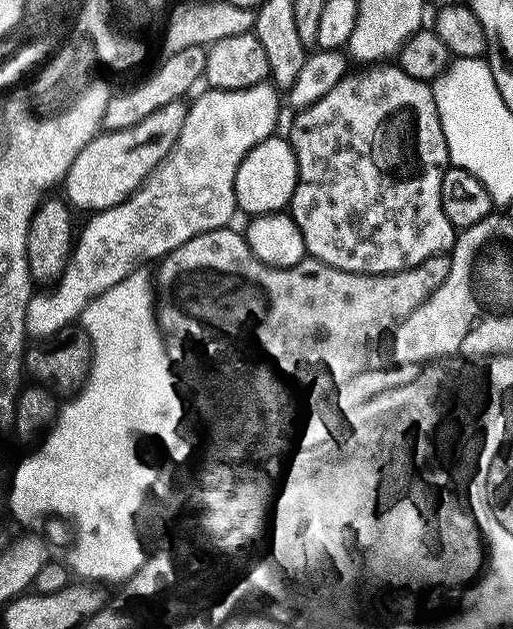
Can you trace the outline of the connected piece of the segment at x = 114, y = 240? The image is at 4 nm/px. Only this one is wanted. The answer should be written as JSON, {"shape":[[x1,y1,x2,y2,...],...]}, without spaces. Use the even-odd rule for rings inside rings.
{"shape":[[261,83,255,88,235,92,211,88,201,95,193,106,191,104,185,116,183,132,180,133,176,147,169,154,164,165,123,204,90,217,93,219,82,234,80,231,62,278,52,288,34,293,31,304,27,304,26,322,30,339,50,338,70,329,92,301,103,296,105,292,123,282,141,267,149,266,151,262,158,263,171,252,181,248,183,244,189,243,195,236,230,227,231,220,239,212,238,168,255,147,276,135,282,109,281,94,270,83]]}

